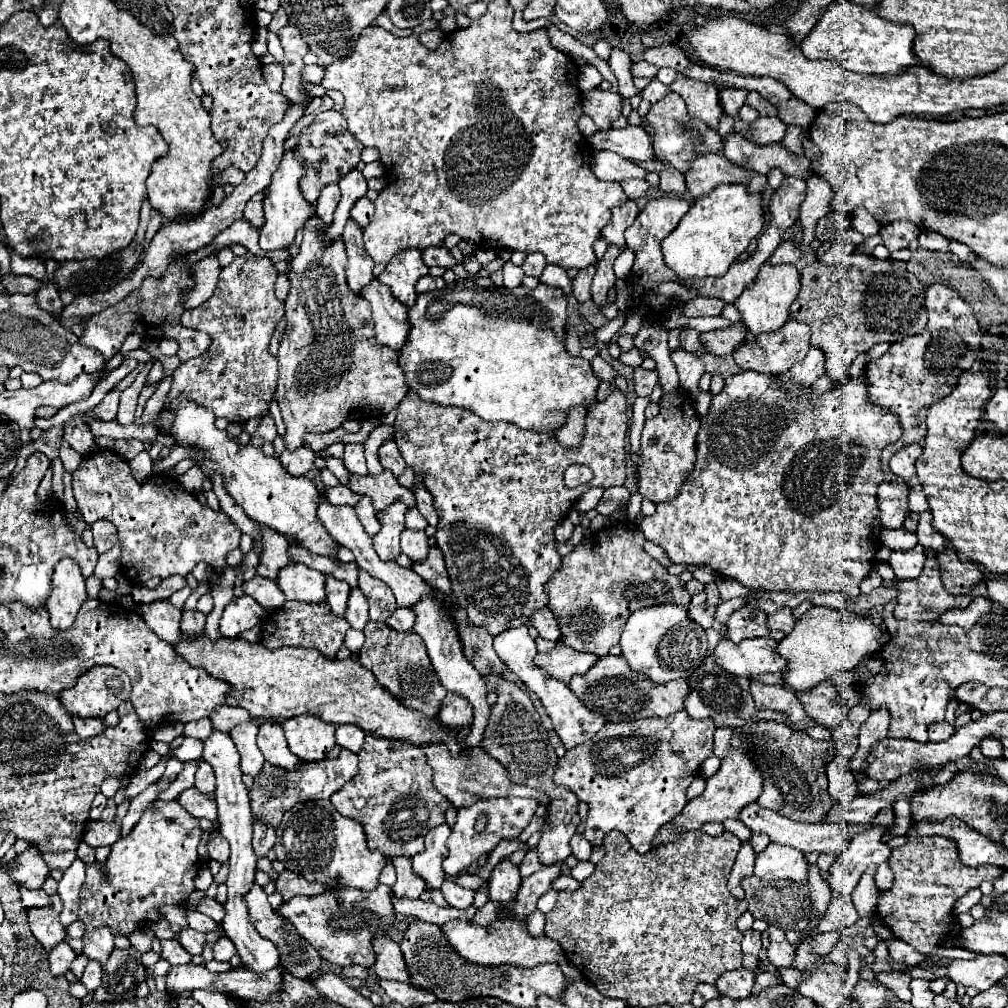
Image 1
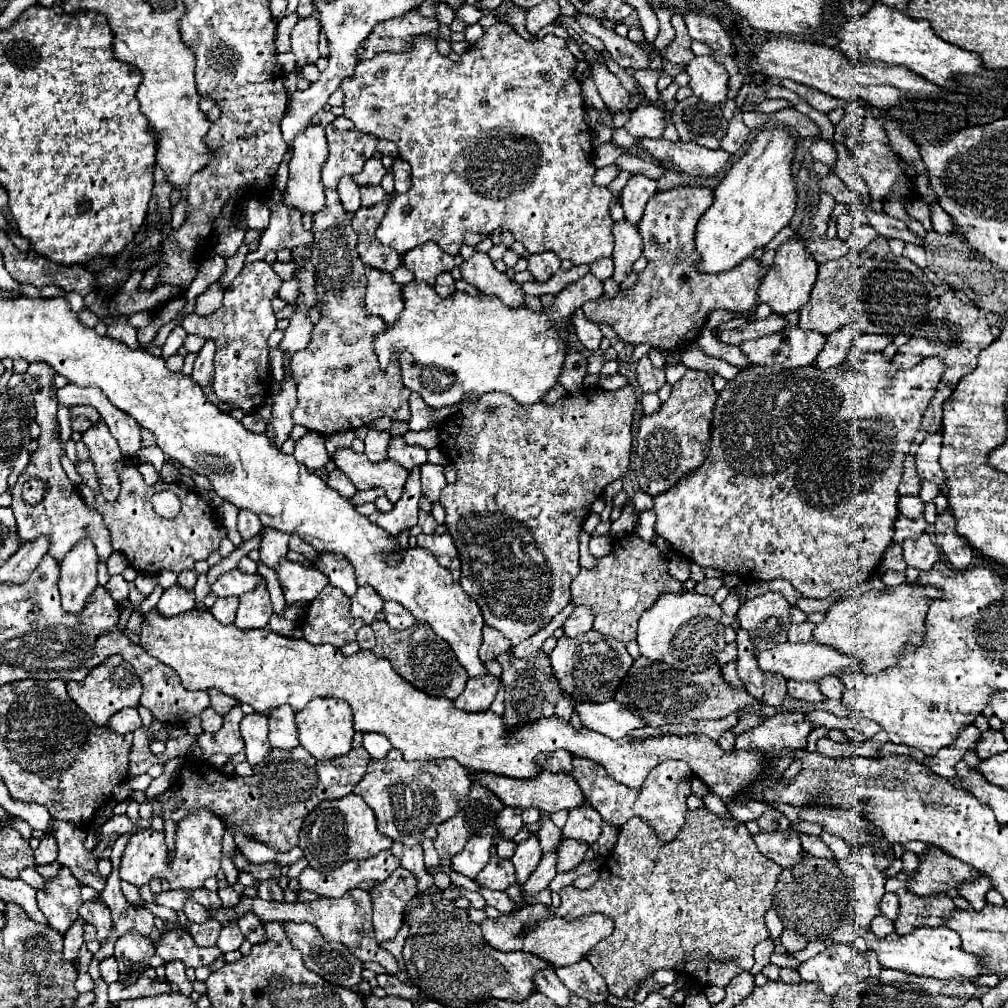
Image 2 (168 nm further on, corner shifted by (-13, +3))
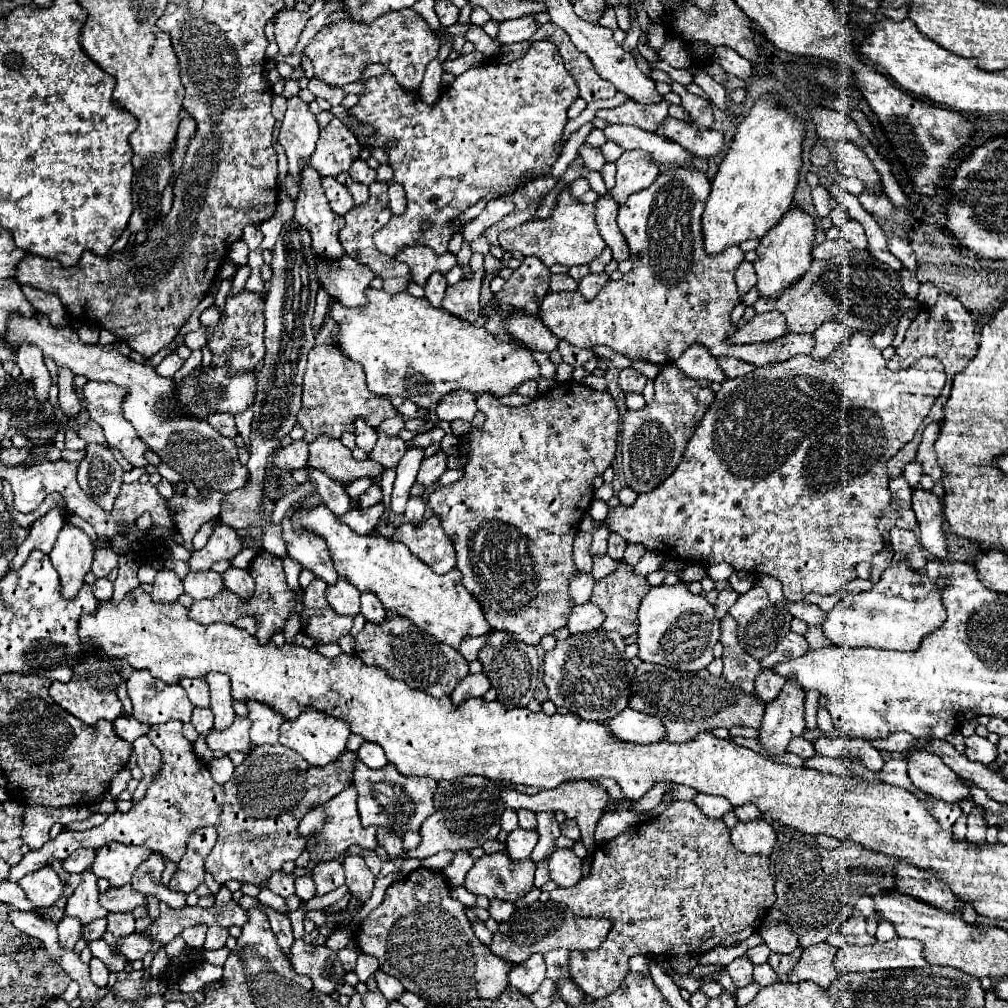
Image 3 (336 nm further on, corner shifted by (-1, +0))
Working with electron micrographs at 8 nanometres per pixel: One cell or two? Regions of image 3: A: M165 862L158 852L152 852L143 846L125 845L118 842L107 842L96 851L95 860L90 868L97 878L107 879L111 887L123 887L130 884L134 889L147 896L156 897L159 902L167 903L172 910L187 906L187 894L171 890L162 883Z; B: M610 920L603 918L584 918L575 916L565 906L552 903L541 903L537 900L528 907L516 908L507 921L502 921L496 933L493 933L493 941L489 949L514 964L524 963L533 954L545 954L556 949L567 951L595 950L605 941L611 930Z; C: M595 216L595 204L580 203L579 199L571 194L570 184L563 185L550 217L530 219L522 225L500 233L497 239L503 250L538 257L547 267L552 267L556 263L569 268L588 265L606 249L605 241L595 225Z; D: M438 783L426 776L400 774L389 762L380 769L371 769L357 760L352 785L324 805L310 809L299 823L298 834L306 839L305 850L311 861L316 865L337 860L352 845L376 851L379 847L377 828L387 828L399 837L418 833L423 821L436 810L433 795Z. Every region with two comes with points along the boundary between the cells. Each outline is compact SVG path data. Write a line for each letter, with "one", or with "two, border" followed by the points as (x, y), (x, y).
A: two, border (152, 852), (132, 873), (130, 883)
B: one
C: one
D: two, border (352, 783), (357, 794), (356, 806), (360, 822), (364, 826), (374, 826), (376, 828)

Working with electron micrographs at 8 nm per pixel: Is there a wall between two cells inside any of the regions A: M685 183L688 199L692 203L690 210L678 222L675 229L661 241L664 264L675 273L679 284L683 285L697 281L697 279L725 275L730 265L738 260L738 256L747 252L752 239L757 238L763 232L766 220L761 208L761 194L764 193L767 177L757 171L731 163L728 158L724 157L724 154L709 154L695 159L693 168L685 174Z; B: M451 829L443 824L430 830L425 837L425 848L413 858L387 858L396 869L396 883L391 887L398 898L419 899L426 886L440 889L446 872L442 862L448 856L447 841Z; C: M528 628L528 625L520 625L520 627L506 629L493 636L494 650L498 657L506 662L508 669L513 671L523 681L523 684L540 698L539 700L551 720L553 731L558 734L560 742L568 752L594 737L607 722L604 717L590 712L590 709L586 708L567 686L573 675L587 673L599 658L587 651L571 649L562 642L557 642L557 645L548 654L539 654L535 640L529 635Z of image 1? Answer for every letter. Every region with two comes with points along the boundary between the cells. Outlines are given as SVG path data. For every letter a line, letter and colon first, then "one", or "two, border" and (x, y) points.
A: two, border (760, 194), (750, 193), (740, 183), (721, 183), (702, 198), (692, 203)
B: two, border (411, 858), (412, 870), (427, 885)
C: two, border (538, 653), (534, 657), (534, 661), (549, 676), (566, 684)

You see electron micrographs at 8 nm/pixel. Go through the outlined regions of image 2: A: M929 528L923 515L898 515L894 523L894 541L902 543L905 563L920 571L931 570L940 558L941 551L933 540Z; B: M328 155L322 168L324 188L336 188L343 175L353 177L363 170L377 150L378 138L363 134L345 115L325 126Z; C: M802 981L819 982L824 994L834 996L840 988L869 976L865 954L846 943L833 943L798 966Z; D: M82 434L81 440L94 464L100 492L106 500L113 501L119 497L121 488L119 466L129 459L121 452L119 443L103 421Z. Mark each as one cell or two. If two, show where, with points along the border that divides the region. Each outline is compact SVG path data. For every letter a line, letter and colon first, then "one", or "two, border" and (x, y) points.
A: two, border (928, 530), (926, 529), (918, 536), (901, 542)
B: one
C: one
D: one

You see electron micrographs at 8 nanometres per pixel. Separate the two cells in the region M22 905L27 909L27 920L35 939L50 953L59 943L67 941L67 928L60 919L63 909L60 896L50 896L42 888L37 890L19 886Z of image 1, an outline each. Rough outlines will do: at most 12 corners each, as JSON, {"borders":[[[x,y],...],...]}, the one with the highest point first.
{"borders":[[[19,886],[22,905],[27,910],[48,907],[51,896],[43,891]],[[60,896],[27,910],[30,931],[47,953],[67,941]]]}

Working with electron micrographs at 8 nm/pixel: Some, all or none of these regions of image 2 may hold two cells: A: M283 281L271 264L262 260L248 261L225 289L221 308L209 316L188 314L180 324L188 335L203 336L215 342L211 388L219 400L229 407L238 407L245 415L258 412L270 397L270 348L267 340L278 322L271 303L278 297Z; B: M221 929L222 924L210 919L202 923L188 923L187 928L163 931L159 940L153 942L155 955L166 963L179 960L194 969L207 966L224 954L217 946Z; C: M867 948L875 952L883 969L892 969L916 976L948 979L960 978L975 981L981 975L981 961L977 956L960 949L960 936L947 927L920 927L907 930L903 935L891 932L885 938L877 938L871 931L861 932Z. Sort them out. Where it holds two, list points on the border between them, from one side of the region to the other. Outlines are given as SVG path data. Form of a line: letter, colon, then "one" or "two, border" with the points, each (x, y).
A: one
B: two, border (187, 928), (188, 933), (199, 945), (216, 945)
C: one

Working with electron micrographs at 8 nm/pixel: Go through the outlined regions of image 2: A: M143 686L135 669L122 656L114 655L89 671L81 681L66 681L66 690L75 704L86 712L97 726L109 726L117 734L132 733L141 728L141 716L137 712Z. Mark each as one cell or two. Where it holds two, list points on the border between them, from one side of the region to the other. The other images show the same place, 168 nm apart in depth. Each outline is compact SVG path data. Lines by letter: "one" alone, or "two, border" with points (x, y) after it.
A: two, border (136, 707), (124, 707), (106, 725)

